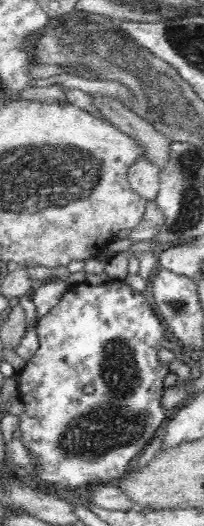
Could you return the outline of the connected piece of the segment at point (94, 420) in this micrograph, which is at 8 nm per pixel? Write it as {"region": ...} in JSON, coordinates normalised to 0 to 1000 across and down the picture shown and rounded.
{"region":[[[534,530],[490,542],[407,534],[338,544],[294,576],[186,614],[181,627],[186,667],[83,709],[88,755],[118,770],[88,791],[88,819],[157,869],[147,884],[88,897],[98,911],[152,924],[328,930],[382,939],[436,918],[583,914],[819,802],[794,755],[828,692],[775,679],[775,669],[824,641],[765,591],[613,532]]]}

